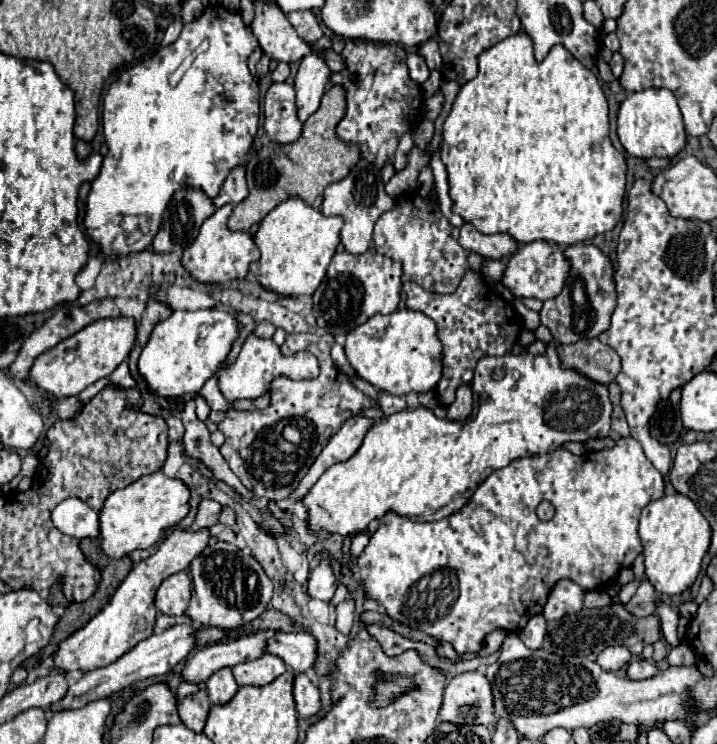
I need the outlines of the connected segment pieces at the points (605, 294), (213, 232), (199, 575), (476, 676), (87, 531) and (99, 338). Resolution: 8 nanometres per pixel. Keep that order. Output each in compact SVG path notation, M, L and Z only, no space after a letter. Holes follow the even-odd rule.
M573 244L563 250L565 258L571 264L567 282L561 290L559 296L553 300L545 300L541 308L541 324L545 324L551 330L551 336L561 342L561 344L573 344L577 340L593 340L601 332L605 332L611 324L611 314L617 304L617 290L615 290L615 280L613 280L613 264L611 260L593 244ZM575 282L581 282L583 286L583 300L573 298L573 286ZM557 310L555 318L549 318L549 312Z
M225 204L223 208L215 210L201 226L199 236L189 244L183 252L183 266L185 270L199 282L227 282L233 278L245 278L249 264L259 260L259 248L255 246L249 232L233 232L227 226L227 220L233 212L233 204Z
M211 538L207 548L189 564L187 574L193 582L193 598L187 608L187 616L199 626L215 626L223 630L231 630L243 626L257 618L263 610L267 610L273 584L263 572L261 564L253 556L245 556L243 552L227 542Z
M481 672L453 676L443 690L439 718L453 724L495 724L493 692L487 676Z
M67 498L53 510L53 524L75 538L99 536L99 514L79 498Z
M105 318L97 320L77 334L65 338L55 348L49 348L41 356L35 358L29 380L39 388L47 390L55 398L77 396L81 390L97 382L99 378L107 378L131 352L135 344L135 320L133 318Z

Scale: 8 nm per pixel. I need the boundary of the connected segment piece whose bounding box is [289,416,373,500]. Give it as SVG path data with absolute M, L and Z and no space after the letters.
M353 416L349 418L341 430L329 440L329 444L321 450L321 454L317 456L317 460L313 462L313 466L309 468L309 472L305 474L305 478L299 482L299 486L291 492L289 498L293 500L303 500L305 494L309 492L309 488L317 482L317 478L333 464L349 460L361 446L365 432L369 430L369 426L373 424L373 420L367 420L363 416Z

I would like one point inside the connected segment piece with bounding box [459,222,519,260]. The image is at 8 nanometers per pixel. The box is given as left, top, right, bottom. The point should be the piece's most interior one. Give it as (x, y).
(495, 246)

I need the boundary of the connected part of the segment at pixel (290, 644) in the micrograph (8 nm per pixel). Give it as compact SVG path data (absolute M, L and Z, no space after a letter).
M277 632L267 640L265 652L283 658L283 662L295 672L305 672L317 658L317 642L307 632Z

